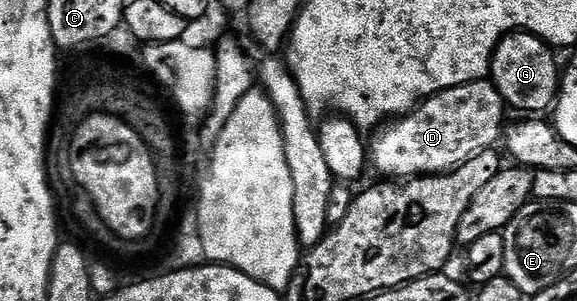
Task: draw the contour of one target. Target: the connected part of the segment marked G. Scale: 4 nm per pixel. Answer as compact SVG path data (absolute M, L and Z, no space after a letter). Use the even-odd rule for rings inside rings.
M515 32L506 35L500 45L496 48L494 59L490 65L490 78L494 83L494 87L500 92L502 101L507 107L518 110L546 110L549 111L553 107L557 96L558 87L560 85L560 62L554 59L555 51L547 46L541 38L537 38L534 34L525 32Z

